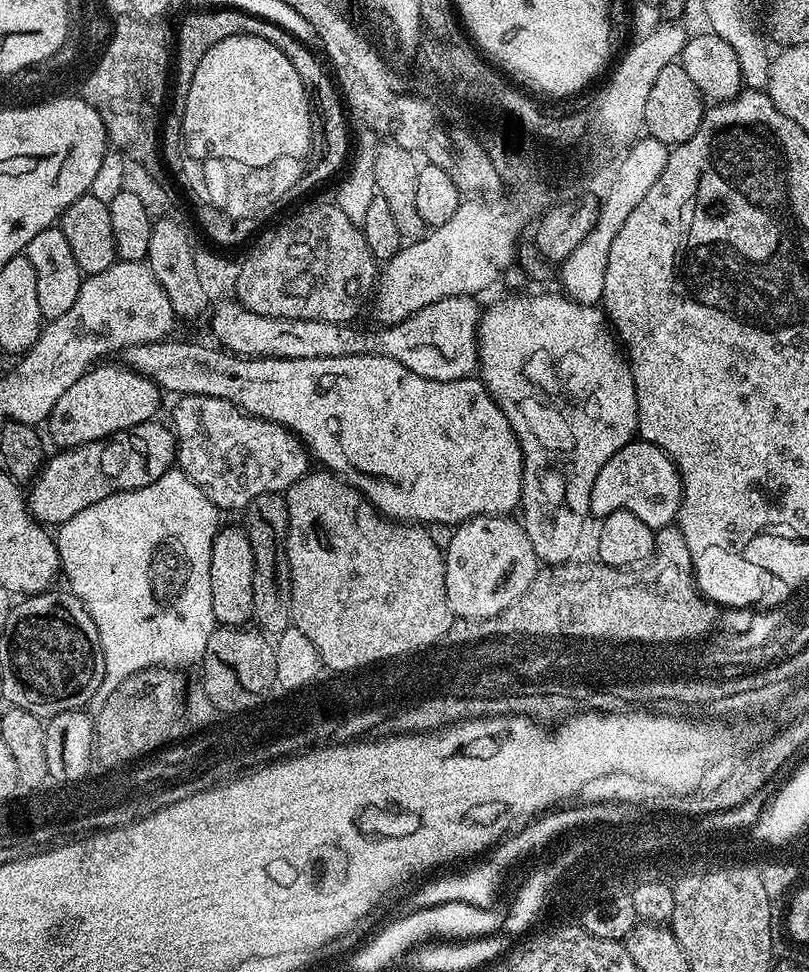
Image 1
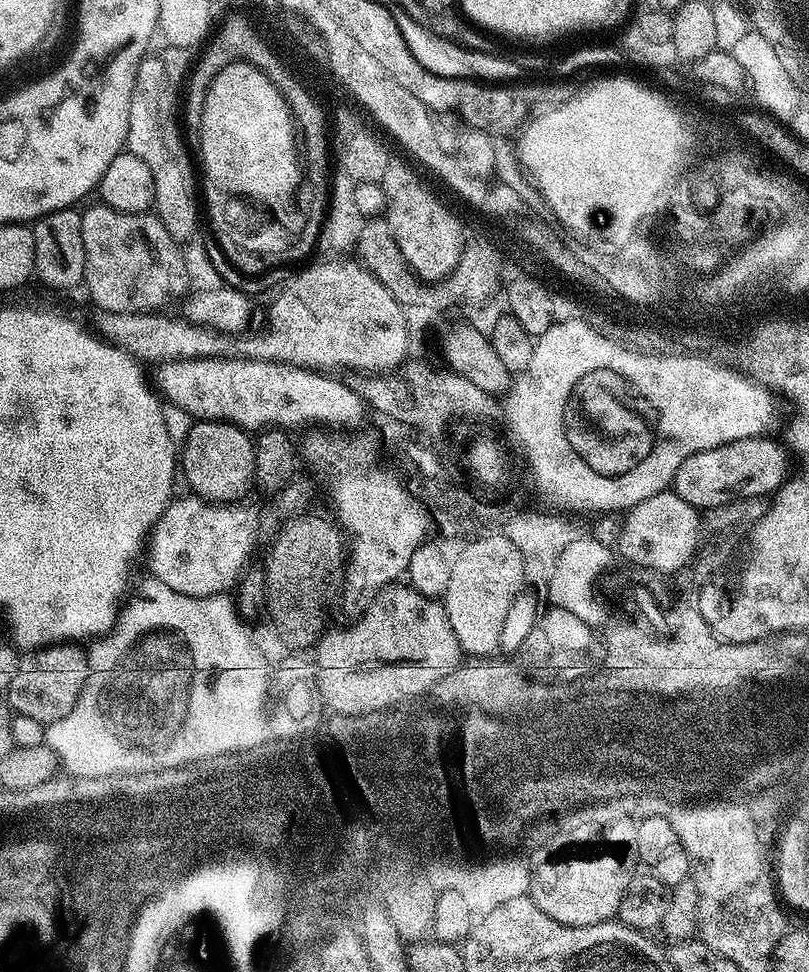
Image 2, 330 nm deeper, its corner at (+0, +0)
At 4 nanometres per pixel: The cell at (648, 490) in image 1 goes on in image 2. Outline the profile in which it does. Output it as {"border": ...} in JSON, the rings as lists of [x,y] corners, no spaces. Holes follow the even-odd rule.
{"border":[[[751,436],[748,440],[735,440],[686,458],[686,462],[682,462],[676,471],[674,491],[697,510],[722,506],[734,499],[767,497],[775,493],[789,475],[789,457],[781,445],[780,449],[774,441],[768,439]]]}

